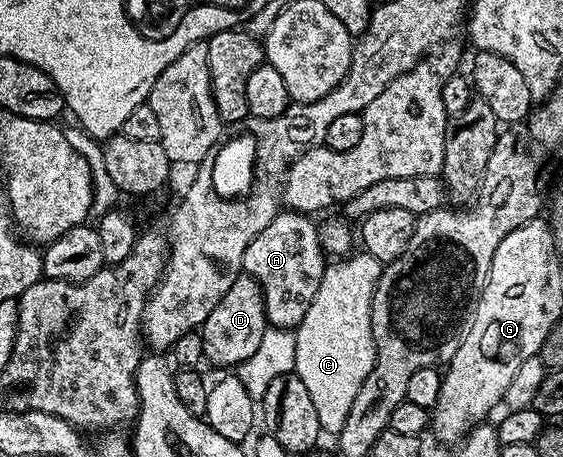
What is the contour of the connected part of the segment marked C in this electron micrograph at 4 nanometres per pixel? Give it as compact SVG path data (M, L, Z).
M356 253L327 264L320 287L294 333L294 372L308 387L308 395L312 395L312 404L316 406L316 419L320 419L326 435L337 435L342 430L348 411L352 411L352 399L356 399L356 391L360 391L374 366L370 304L384 265L371 253Z

